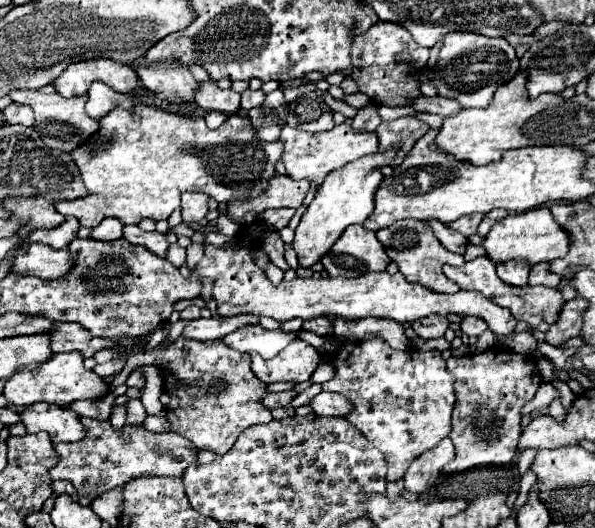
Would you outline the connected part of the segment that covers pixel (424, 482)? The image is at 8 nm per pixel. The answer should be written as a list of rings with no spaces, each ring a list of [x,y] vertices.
[[[444,438],[438,444],[438,448],[432,448],[430,452],[424,452],[422,456],[418,456],[418,460],[414,460],[414,464],[410,466],[410,472],[406,472],[404,476],[406,490],[412,494],[426,492],[440,476],[444,464],[448,464],[452,458],[454,458],[452,440]]]

